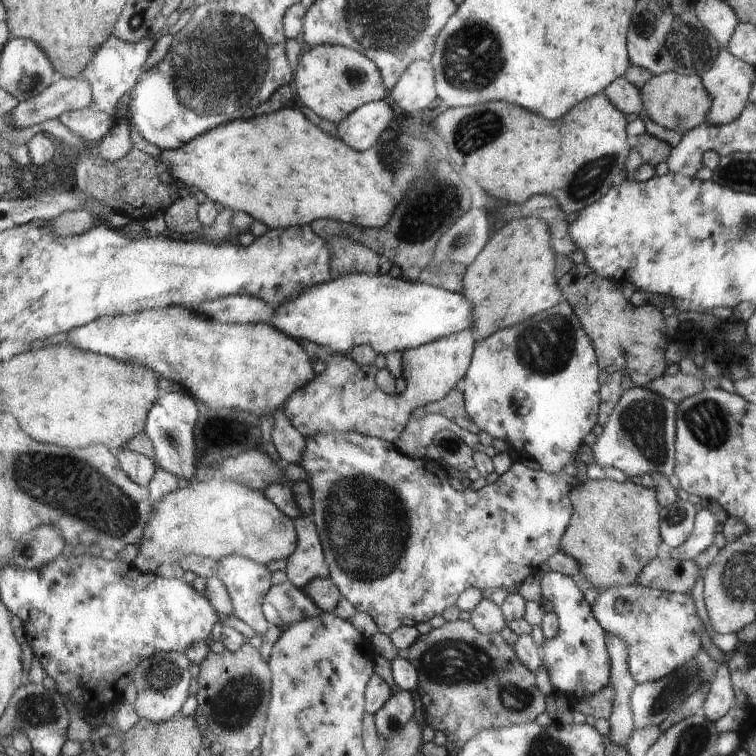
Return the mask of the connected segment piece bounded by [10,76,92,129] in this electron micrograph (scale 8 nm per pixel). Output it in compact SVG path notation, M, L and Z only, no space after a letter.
M60 77L45 92L29 101L22 101L13 112L13 126L28 128L58 119L61 114L77 109L87 109L92 104L89 82L80 77Z

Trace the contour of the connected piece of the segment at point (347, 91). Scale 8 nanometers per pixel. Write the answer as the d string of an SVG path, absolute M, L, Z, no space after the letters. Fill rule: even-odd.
M320 45L310 47L299 55L294 82L298 98L320 118L339 125L350 113L370 101L388 99L385 82L380 84L380 72L374 61L357 50L342 45Z

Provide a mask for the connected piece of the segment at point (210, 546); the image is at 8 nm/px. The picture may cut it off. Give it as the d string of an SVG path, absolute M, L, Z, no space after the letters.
M220 476L204 481L190 481L169 492L154 505L153 516L141 534L134 566L154 573L164 562L176 567L191 554L221 559L231 554L244 555L266 564L292 556L297 550L296 524L274 503L242 483Z

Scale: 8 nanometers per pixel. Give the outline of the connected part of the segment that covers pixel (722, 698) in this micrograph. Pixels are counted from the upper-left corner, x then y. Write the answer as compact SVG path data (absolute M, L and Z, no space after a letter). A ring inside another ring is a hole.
M722 662L717 676L710 683L708 694L703 704L702 714L710 718L711 721L716 721L722 718L736 704L735 700L731 670L726 662Z

